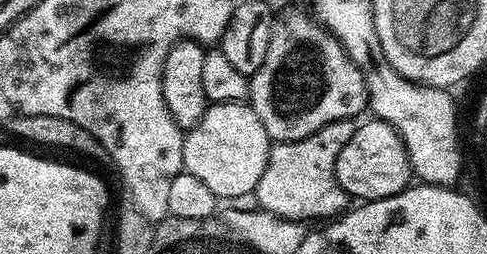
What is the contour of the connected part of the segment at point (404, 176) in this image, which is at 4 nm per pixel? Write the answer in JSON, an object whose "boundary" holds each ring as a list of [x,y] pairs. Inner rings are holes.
{"boundary":[[[370,119],[355,130],[353,139],[341,147],[341,155],[337,155],[337,179],[346,191],[348,198],[360,202],[376,201],[397,195],[412,184],[411,160],[407,148],[399,133],[389,123],[378,119]]]}

